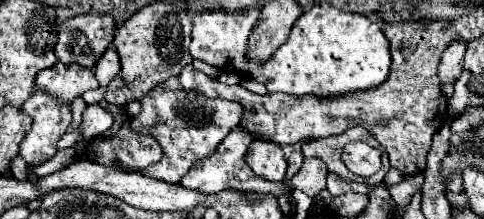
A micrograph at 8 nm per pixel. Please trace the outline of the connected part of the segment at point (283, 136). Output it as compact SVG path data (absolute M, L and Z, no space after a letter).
M461 19L459 21L433 21L433 23L387 23L385 25L385 29L383 29L383 33L387 35L387 39L389 39L389 43L391 43L391 55L393 55L393 71L389 73L389 83L385 83L385 87L377 87L377 91L363 91L361 95L345 95L345 99L333 99L333 103L317 103L317 99L309 99L309 95L305 97L305 99L289 99L289 95L277 95L277 93L267 93L267 95L257 95L257 93L251 93L251 91L247 91L245 87L241 87L241 85L233 85L233 87L229 87L229 85L223 85L219 79L213 79L213 77L209 77L209 75L205 75L205 73L201 73L201 71L197 71L193 65L189 65L189 67L185 67L185 71L181 71L181 75L179 75L179 81L181 81L181 85L183 85L183 89L187 89L187 91L197 91L197 93L201 93L201 95L207 95L209 99L227 99L227 101L235 101L235 103L239 103L241 107L243 107L243 117L241 117L241 127L247 131L247 133L251 133L255 139L265 139L265 141L273 141L273 143L277 143L277 145L285 145L285 143L299 143L299 141L305 141L305 139L317 139L317 137L329 137L329 135L339 135L339 133L343 133L343 131L347 131L349 127L353 127L353 125L359 125L359 127L363 127L363 129L367 129L385 149L387 149L387 153L389 153L389 163L391 163L391 167L395 167L397 171L401 171L405 177L411 177L411 175L419 175L419 173L423 173L425 171L425 167L427 167L427 153L429 153L429 149L431 149L431 139L433 139L433 135L437 133L437 129L441 127L441 123L445 123L447 121L447 99L445 99L445 95L441 95L441 85L439 85L439 77L437 77L437 65L439 65L439 59L441 59L441 55L443 55L443 51L449 47L449 43L451 41L457 41L457 39L465 39L461 33L455 33L455 29L453 29L453 23L461 23Z

